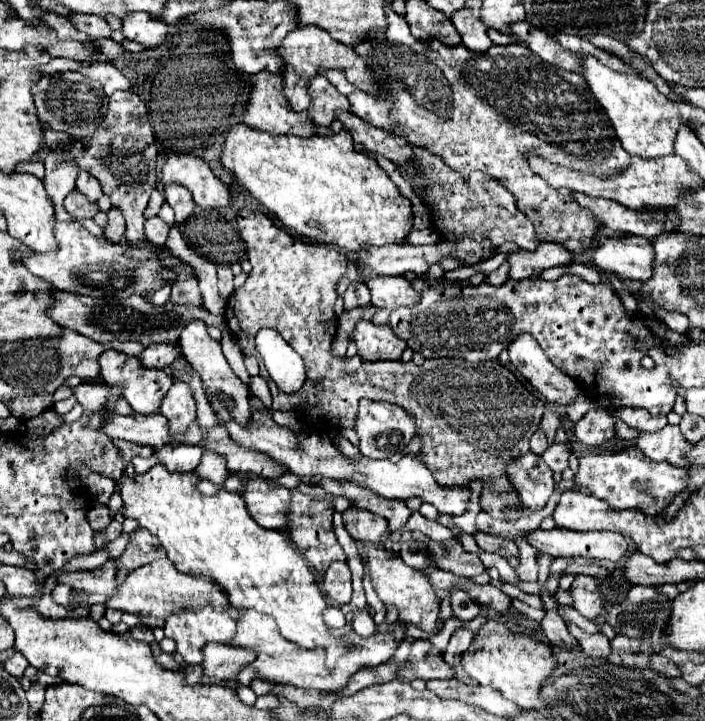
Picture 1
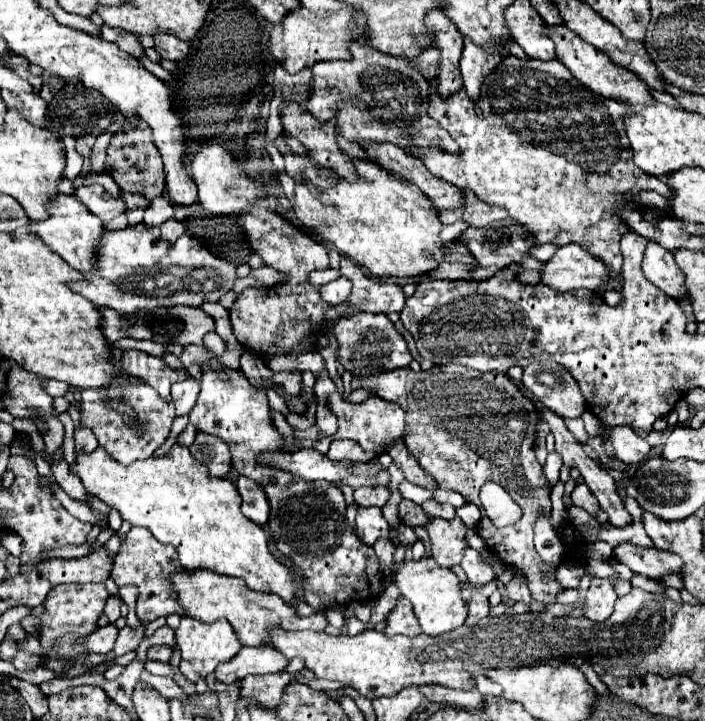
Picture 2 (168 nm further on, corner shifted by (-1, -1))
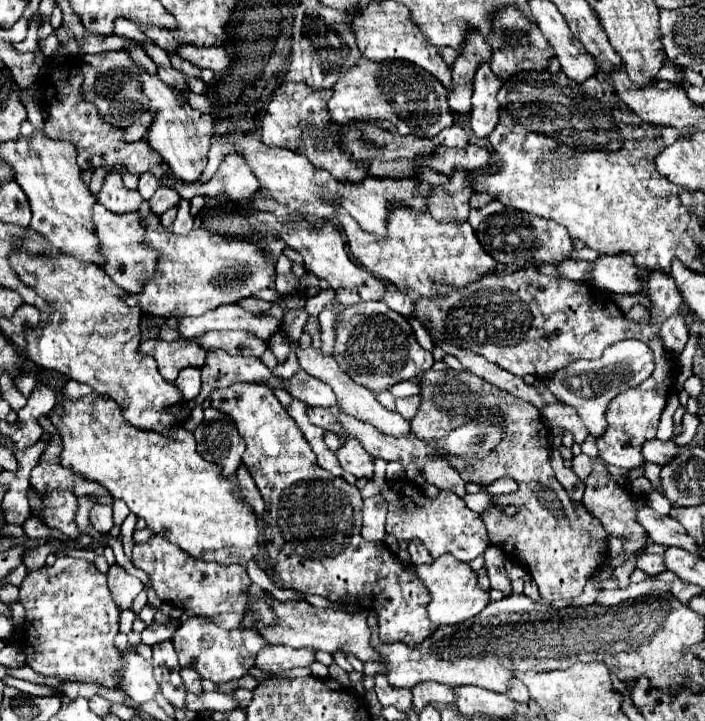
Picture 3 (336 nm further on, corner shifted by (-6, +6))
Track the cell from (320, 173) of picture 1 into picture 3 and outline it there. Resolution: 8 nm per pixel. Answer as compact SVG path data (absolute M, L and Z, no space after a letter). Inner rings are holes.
M397 208L389 216L389 236L377 238L375 244L353 244L355 260L375 276L383 276L399 290L417 290L431 298L431 284L439 282L451 288L463 288L497 270L497 262L481 248L469 222L437 222L429 212L415 214Z

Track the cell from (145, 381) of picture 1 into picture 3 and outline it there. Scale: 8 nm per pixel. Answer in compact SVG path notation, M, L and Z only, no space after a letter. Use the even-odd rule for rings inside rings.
M151 338L141 344L141 354L151 354L159 364L161 376L169 382L175 382L177 372L181 368L187 366L201 368L205 364L207 350L201 348L201 344L195 340L165 342L161 338Z

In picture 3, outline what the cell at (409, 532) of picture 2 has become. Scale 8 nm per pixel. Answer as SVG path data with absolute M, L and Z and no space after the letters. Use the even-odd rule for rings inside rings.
M417 540L409 542L409 554L411 554L411 562L413 564L427 564L427 562L431 564L433 562L433 558L427 552L427 548L421 546Z

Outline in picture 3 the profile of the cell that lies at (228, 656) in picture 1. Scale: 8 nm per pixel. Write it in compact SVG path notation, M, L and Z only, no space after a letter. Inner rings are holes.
M265 646L257 654L257 668L267 672L291 670L297 666L311 666L315 662L315 648L289 648L289 646Z

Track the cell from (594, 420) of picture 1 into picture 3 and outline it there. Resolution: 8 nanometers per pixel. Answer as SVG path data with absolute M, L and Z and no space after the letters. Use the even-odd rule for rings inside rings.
M653 438L649 444L645 444L645 450L643 450L643 456L647 462L653 462L657 466L665 466L665 464L671 464L679 454L679 446L673 442L673 440L667 440L667 442L661 442L657 438Z

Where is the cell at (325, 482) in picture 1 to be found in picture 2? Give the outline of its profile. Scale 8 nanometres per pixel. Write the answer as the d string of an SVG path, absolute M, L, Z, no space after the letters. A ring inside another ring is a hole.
M356 487L354 489L354 501L360 507L382 507L390 497L390 491L384 487Z

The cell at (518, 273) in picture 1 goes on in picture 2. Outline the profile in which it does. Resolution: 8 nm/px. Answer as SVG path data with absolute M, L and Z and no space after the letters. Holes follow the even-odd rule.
M562 245L556 249L552 259L540 267L540 283L556 291L590 289L596 291L602 281L608 279L606 265L594 259L580 245Z

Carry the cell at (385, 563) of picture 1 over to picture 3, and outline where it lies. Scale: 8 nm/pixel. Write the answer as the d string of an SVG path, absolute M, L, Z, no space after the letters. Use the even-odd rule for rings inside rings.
M453 554L439 556L433 564L417 566L417 572L431 594L431 602L427 606L429 618L437 624L461 624L463 620L477 616L489 604L489 592L479 586L473 568L467 562L457 560Z

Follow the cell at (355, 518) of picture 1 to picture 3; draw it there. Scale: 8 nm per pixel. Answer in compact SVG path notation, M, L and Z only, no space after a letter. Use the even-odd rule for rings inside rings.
M381 494L371 496L365 500L363 506L363 528L361 536L365 540L383 540L385 538L385 514L387 514L387 504Z

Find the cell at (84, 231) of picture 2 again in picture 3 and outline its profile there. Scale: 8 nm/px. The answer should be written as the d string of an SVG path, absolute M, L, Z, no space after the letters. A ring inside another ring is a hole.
M95 204L93 218L95 218L95 232L97 232L97 238L101 244L101 254L107 260L103 270L111 276L111 280L115 280L117 286L125 288L127 292L133 292L133 294L143 292L143 286L147 284L149 278L153 278L153 274L157 270L159 252L145 246L145 226L143 226L141 214L129 212L129 214L117 216L117 214L105 210L101 204Z

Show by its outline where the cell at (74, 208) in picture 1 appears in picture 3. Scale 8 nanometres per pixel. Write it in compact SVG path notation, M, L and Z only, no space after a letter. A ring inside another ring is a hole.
M117 172L109 174L101 192L97 194L97 200L111 212L115 214L127 214L127 212L137 212L143 198L137 190L129 190L121 176Z

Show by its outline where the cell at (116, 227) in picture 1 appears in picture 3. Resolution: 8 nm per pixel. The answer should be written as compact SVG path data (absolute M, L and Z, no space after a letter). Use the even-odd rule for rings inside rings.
M159 188L159 190L155 192L155 196L149 200L149 204L153 206L153 212L163 214L163 212L167 212L169 208L177 206L179 200L181 200L181 198L179 198L179 194L177 194L175 190L171 190L171 188Z

